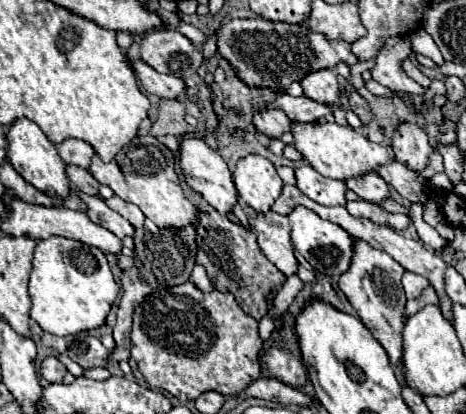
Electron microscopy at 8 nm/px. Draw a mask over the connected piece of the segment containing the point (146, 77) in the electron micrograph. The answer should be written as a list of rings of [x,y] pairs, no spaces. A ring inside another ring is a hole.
[[[137,60],[133,64],[143,88],[151,94],[157,94],[159,98],[165,100],[177,100],[177,96],[181,96],[185,92],[185,82],[177,76],[169,76],[169,74],[161,74],[155,72],[151,66],[147,66],[143,60]]]

